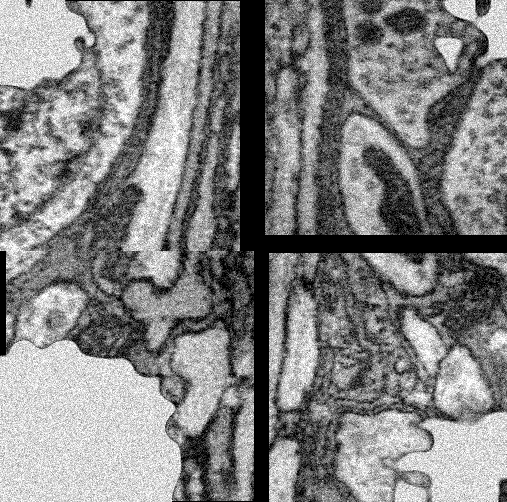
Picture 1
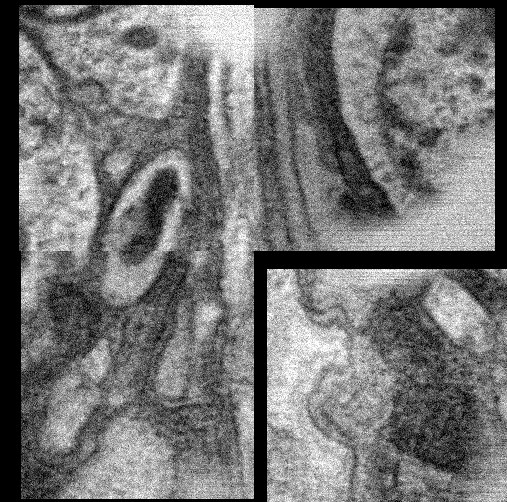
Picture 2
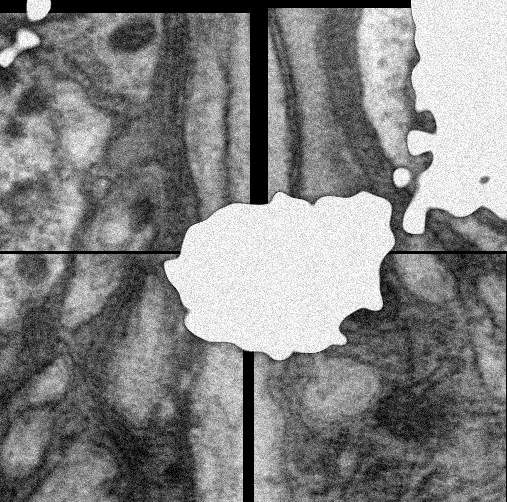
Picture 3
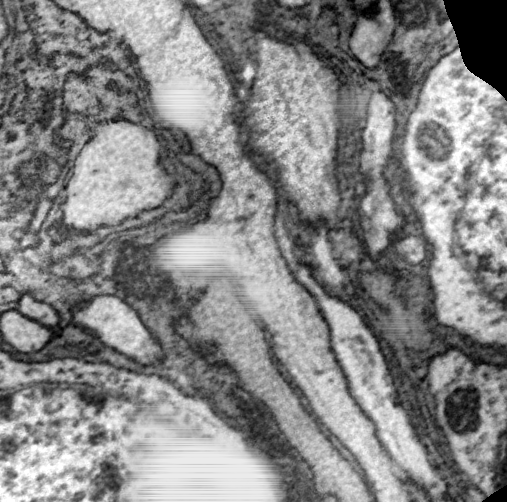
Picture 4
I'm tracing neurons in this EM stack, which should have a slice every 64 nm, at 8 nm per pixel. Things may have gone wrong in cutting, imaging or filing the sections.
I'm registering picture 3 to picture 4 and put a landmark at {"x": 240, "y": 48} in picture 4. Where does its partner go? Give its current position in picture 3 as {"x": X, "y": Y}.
{"x": 163, "y": 441}

